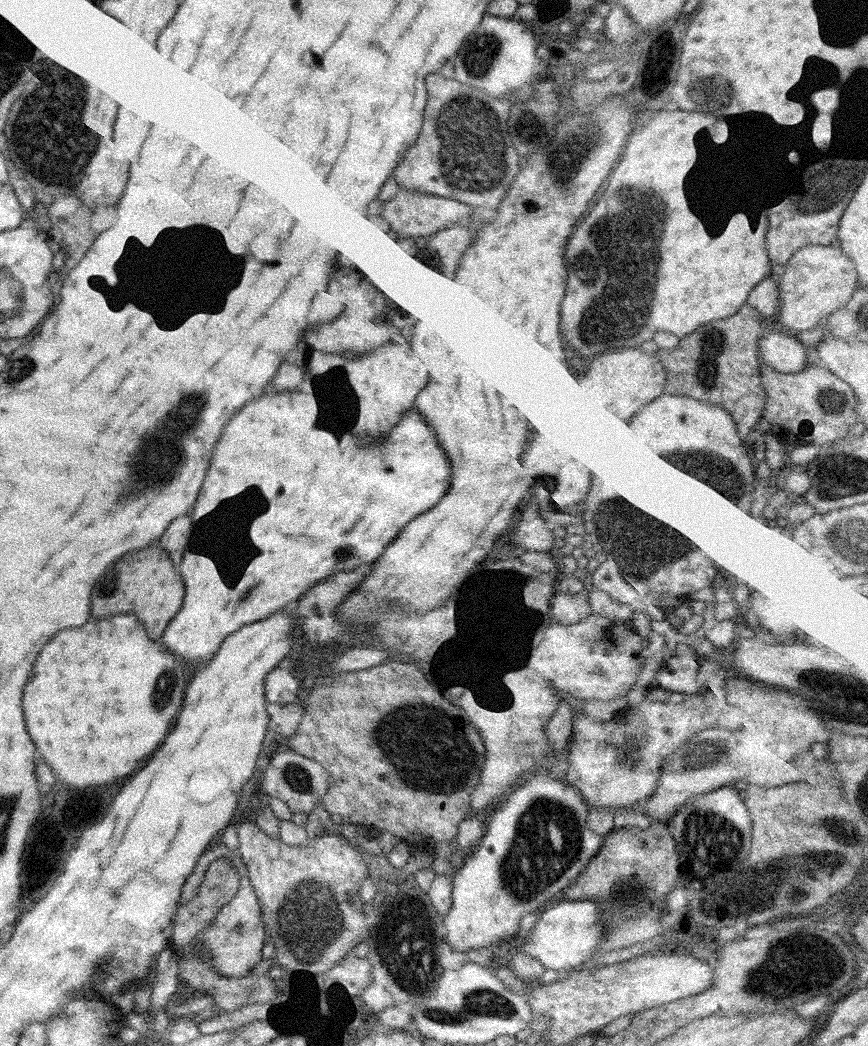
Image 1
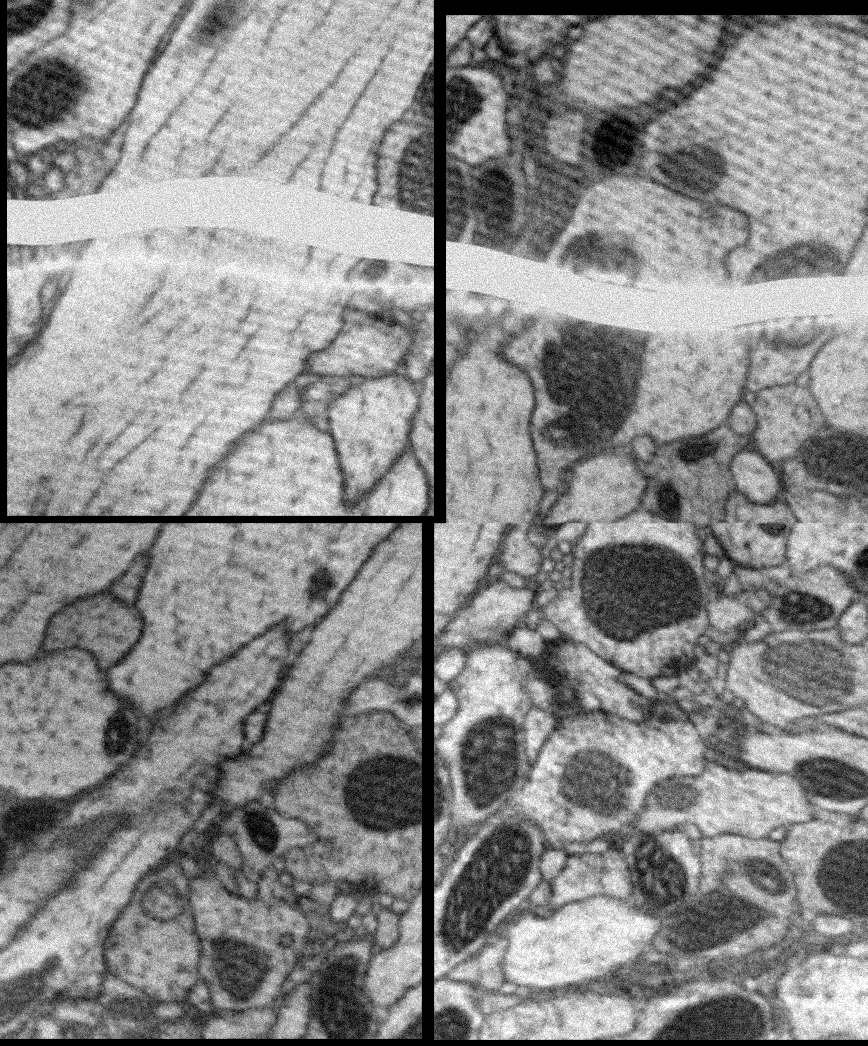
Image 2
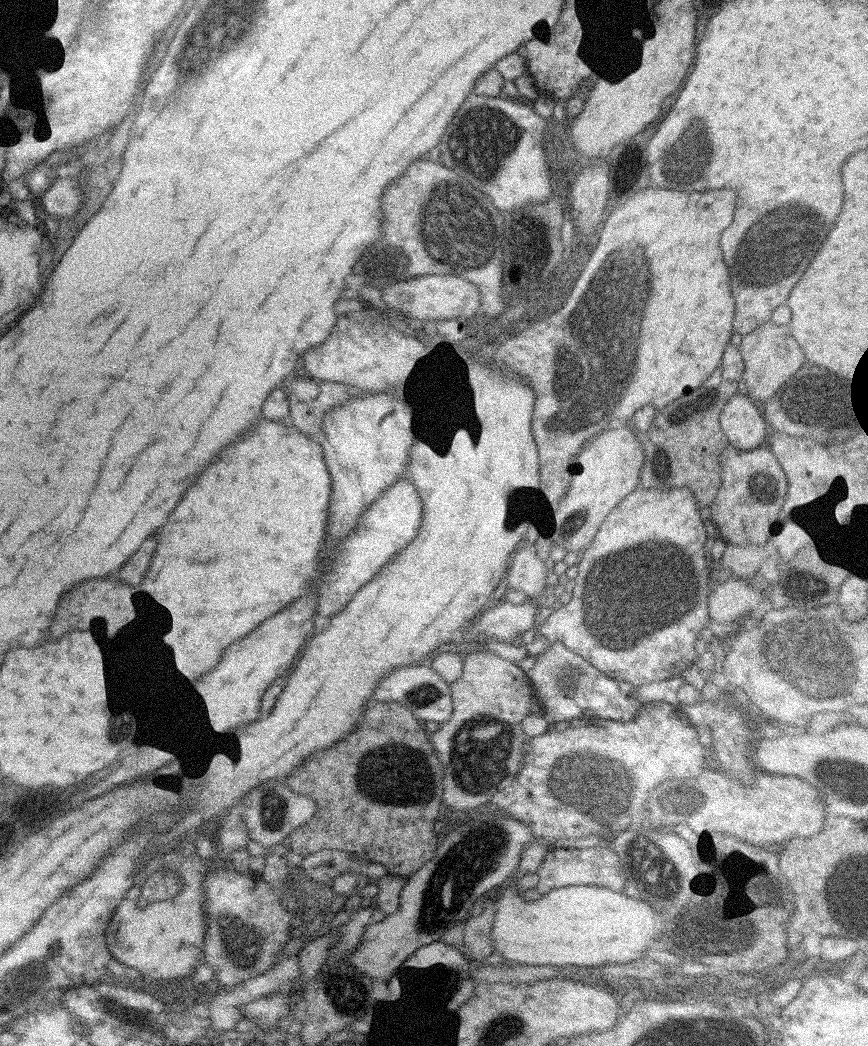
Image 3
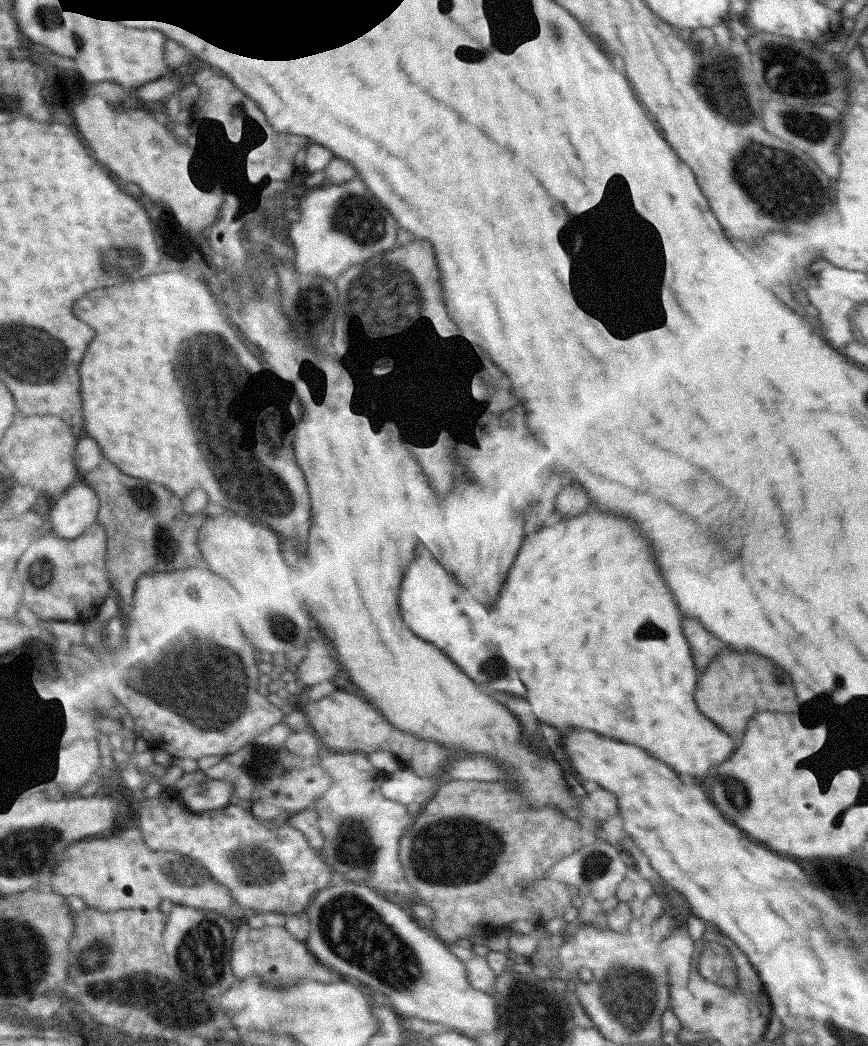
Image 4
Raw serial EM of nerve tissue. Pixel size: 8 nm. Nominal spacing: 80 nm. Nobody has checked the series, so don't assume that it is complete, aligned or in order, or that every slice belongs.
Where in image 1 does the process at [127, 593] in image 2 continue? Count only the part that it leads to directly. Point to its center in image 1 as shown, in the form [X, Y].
[177, 533]

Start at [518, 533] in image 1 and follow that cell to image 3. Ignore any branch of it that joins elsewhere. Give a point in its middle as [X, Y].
[527, 572]

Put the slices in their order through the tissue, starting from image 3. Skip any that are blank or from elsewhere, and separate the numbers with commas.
3, 2, 4, 1

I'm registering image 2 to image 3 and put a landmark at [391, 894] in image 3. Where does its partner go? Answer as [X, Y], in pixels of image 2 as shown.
[392, 925]

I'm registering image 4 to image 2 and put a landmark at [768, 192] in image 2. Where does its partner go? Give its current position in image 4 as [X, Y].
[52, 271]

